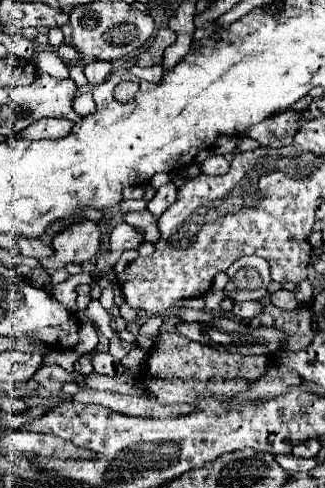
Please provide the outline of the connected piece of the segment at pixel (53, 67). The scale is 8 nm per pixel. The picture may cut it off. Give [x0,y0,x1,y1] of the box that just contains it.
[33,51,69,79]

